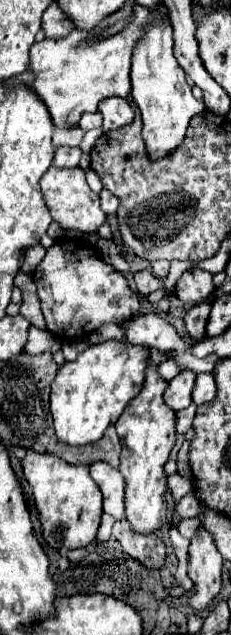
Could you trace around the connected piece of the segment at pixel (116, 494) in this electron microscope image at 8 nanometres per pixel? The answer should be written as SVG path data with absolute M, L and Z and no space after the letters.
M95 462L89 466L91 478L99 484L103 492L103 510L111 514L115 520L121 520L123 514L123 494L125 494L125 480L119 470L111 468L105 462Z

